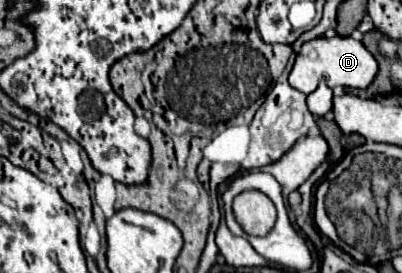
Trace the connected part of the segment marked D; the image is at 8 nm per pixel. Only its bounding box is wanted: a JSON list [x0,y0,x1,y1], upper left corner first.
[289,37,377,93]

